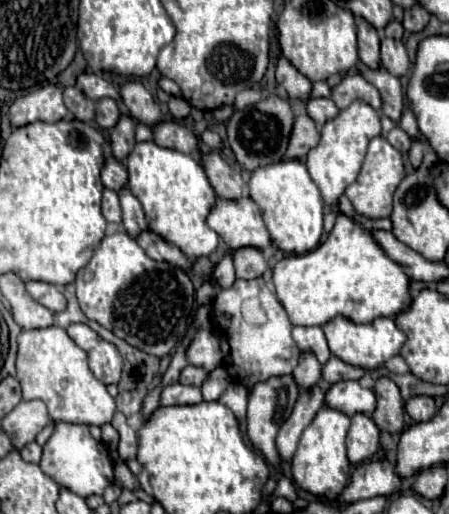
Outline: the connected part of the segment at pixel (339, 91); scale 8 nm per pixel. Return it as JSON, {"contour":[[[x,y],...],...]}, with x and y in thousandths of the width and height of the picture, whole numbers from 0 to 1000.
{"contour":[[[786,142],[786,146],[768,146],[764,158],[742,169],[742,196],[755,212],[777,208],[791,193],[822,200],[835,216],[849,216],[849,185],[844,177],[804,146]]]}

